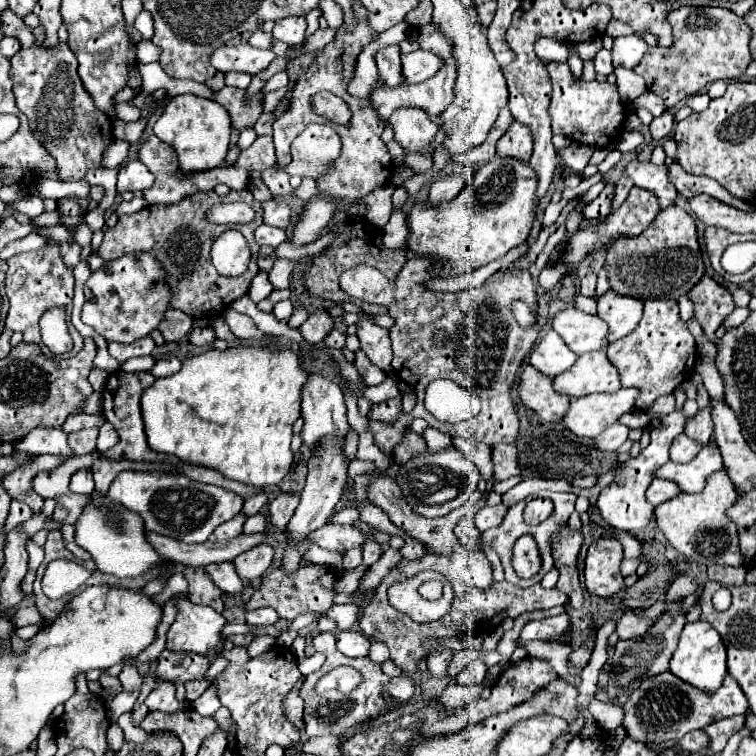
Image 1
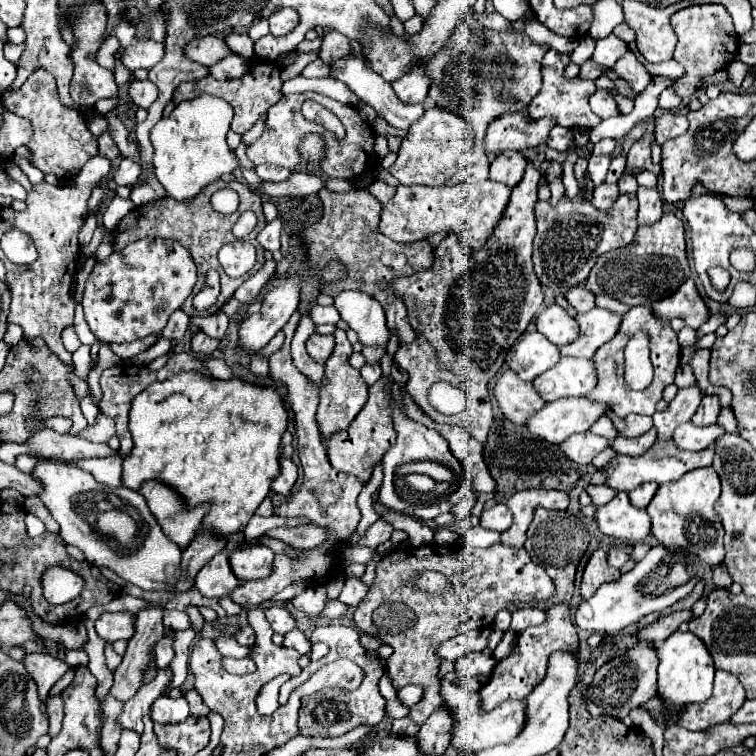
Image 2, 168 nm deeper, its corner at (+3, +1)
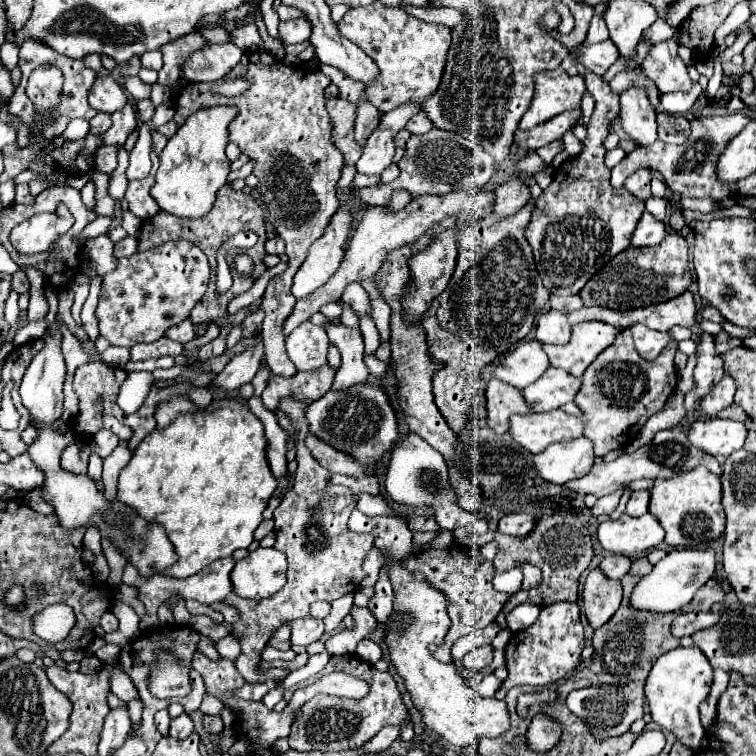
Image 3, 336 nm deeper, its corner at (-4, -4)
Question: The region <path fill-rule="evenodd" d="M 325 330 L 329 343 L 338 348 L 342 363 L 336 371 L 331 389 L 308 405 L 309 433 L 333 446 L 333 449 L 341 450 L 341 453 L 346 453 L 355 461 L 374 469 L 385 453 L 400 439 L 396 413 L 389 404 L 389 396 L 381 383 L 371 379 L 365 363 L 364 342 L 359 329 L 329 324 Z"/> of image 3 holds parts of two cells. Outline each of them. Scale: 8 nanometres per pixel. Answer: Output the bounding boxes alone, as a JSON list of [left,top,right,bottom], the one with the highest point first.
[[325,324,371,391],[308,379,400,469]]

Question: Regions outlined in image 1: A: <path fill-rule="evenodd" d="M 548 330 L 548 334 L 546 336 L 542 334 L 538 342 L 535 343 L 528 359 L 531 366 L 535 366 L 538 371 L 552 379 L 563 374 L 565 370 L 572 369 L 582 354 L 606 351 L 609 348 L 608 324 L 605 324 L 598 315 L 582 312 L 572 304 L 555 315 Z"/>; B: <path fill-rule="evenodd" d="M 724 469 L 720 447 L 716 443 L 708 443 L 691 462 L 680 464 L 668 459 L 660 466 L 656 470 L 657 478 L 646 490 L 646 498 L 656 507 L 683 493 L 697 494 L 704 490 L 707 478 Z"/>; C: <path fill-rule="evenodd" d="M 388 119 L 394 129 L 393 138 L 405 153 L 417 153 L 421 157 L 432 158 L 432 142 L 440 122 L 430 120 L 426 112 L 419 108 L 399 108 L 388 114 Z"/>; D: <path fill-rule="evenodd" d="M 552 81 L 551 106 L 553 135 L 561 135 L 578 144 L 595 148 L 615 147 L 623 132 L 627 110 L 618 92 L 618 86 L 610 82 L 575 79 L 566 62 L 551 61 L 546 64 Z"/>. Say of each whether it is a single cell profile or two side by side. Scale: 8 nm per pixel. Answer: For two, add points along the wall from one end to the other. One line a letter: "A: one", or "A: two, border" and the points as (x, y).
A: two, border (550, 327), (563, 342), (579, 356)
B: two, border (657, 477), (673, 481), (683, 492)
C: one
D: one

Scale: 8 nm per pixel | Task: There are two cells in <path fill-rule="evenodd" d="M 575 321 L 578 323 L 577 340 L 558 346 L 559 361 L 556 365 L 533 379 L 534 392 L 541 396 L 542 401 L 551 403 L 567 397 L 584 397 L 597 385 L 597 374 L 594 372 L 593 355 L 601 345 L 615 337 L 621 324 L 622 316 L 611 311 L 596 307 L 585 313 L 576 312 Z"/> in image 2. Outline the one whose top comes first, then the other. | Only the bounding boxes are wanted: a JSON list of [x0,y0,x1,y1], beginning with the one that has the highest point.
[[558,306,622,360],[532,357,597,403]]

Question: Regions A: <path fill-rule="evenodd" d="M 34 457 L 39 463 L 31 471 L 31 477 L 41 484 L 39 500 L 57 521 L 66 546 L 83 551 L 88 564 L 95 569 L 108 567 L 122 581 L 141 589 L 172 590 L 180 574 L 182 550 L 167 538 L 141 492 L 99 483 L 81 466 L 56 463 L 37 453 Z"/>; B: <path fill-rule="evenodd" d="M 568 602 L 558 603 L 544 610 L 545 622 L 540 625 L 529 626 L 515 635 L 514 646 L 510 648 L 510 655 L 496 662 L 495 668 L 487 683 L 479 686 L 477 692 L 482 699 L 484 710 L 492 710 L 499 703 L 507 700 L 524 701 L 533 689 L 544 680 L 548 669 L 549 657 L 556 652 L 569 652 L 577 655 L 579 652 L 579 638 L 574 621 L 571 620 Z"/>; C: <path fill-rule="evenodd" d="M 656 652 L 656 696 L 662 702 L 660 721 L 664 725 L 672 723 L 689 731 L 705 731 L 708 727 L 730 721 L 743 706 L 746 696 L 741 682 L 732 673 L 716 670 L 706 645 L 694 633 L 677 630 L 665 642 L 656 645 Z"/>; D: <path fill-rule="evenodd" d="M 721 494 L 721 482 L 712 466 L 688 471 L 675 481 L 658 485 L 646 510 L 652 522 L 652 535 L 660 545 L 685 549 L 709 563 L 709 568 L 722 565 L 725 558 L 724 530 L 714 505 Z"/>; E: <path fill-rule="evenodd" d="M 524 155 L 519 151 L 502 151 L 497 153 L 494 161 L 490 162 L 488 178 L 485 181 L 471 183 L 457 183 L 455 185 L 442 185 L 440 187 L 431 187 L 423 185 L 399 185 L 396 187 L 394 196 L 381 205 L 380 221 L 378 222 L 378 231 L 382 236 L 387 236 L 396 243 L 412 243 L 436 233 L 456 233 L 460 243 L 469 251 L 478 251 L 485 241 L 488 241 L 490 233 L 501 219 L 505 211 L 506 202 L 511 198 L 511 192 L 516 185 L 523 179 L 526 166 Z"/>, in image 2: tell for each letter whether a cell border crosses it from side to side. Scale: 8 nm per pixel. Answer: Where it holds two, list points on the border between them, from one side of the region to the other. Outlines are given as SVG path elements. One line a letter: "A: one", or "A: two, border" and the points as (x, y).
A: one
B: one
C: two, border (716, 670), (713, 675), (713, 686), (710, 696), (703, 702), (689, 704), (670, 722)
D: one
E: two, border (488, 178), (498, 183), (503, 183), (512, 189)

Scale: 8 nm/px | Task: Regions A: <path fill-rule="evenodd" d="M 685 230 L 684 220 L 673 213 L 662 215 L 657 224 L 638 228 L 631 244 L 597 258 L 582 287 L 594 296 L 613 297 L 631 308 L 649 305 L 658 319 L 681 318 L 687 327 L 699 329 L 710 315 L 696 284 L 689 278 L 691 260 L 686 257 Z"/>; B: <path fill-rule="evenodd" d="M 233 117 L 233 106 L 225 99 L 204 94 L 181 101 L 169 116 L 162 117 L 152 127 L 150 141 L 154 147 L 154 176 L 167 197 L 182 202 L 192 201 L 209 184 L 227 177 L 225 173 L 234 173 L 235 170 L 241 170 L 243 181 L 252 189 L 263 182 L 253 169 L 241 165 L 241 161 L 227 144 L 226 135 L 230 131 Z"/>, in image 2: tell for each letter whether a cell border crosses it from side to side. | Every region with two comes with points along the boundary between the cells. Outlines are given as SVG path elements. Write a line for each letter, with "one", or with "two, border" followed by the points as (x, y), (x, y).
A: two, border (688, 277), (674, 292), (654, 300), (649, 305)
B: one

